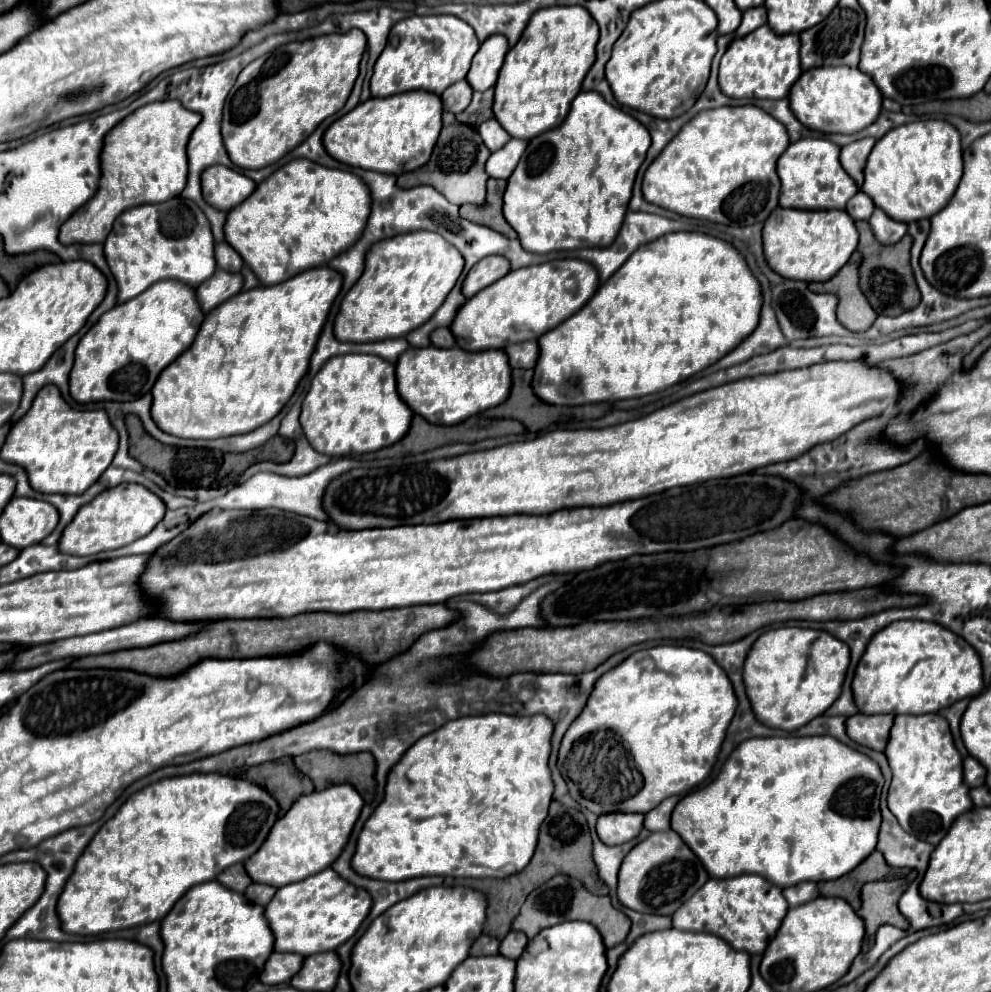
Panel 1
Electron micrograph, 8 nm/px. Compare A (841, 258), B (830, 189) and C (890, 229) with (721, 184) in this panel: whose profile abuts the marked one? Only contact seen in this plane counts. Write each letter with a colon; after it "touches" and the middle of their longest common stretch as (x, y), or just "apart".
A: touches (770, 214)
B: touches (778, 173)
C: apart

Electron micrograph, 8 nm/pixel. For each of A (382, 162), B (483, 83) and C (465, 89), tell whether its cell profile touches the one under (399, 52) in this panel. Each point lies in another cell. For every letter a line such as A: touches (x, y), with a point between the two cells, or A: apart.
A: touches (407, 91)
B: touches (472, 59)
C: touches (452, 84)

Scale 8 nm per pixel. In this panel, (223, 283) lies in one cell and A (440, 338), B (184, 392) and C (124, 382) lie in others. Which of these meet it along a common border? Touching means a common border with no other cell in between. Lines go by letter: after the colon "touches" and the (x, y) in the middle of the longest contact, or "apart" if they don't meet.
A: apart
B: touches (223, 302)
C: touches (198, 302)

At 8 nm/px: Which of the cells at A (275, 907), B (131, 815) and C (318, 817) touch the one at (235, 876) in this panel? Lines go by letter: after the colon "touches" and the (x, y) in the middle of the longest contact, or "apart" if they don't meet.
A: apart
B: touches (226, 868)
C: touches (246, 873)

